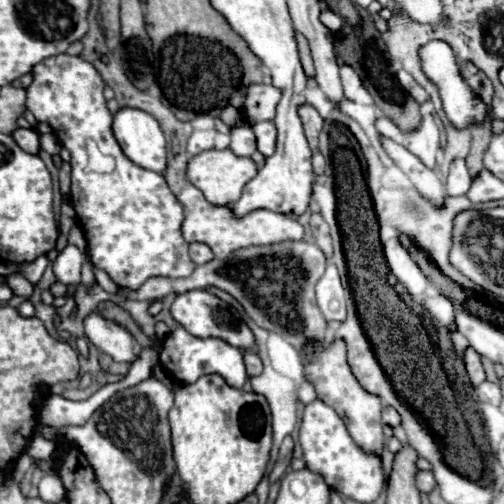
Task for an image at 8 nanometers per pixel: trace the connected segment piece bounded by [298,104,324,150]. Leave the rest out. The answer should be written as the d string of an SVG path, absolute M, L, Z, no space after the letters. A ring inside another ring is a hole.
M300 106L300 118L302 118L302 124L304 124L304 134L306 134L306 140L310 144L312 150L318 150L318 136L322 132L322 126L324 126L324 120L322 116L318 114L316 108L312 106Z

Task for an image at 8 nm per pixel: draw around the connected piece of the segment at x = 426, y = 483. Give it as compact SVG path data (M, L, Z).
M420 470L418 476L416 476L416 482L418 482L418 488L420 488L422 492L432 492L432 490L436 488L436 478L434 478L432 472Z

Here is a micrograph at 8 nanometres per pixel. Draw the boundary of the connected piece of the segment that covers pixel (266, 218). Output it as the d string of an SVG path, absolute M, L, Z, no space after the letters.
M188 184L184 192L178 196L182 208L184 208L184 222L182 222L182 236L186 242L204 242L212 248L216 258L226 258L230 252L238 248L248 246L266 246L266 244L278 244L278 242L300 242L304 240L304 228L296 218L290 218L288 214L268 212L268 210L256 210L248 212L244 216L236 216L230 206L216 206L210 204L204 194Z

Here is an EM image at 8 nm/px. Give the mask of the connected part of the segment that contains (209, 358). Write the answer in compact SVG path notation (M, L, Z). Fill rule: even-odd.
M178 326L164 338L160 350L160 364L178 384L192 384L204 374L220 374L232 388L242 388L248 380L240 348L234 348L216 338L196 338L188 334L182 326Z

